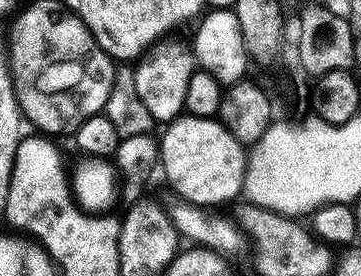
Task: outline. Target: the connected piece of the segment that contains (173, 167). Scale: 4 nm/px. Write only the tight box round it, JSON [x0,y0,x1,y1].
[159,115,247,207]

